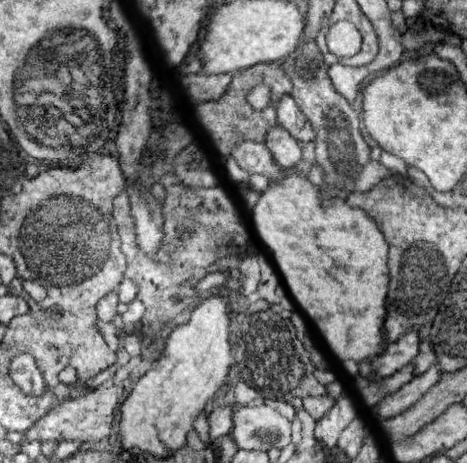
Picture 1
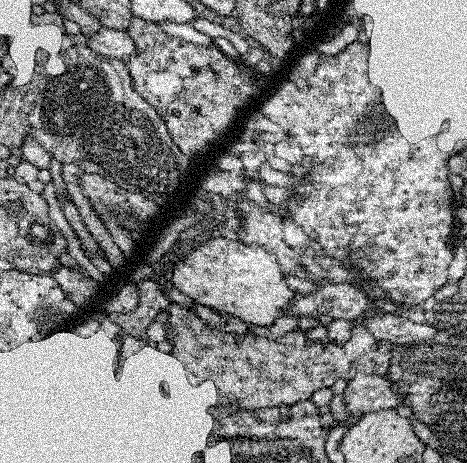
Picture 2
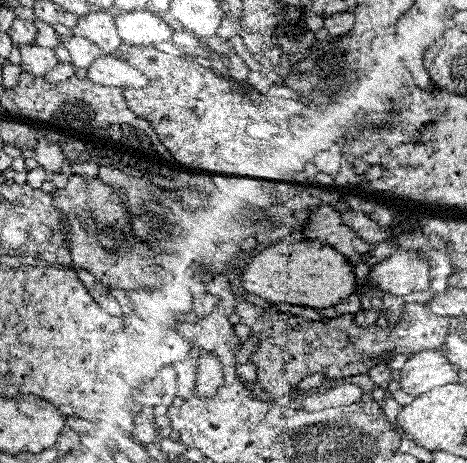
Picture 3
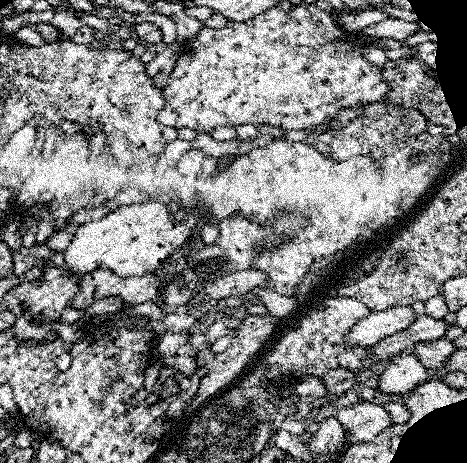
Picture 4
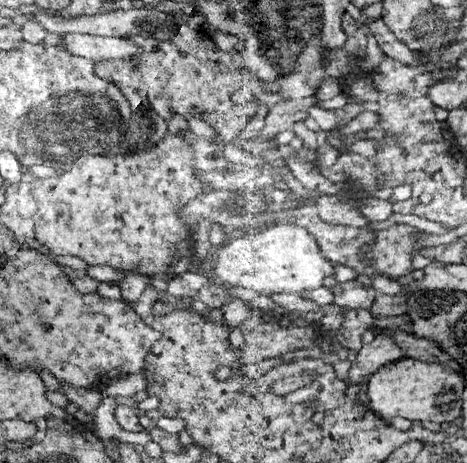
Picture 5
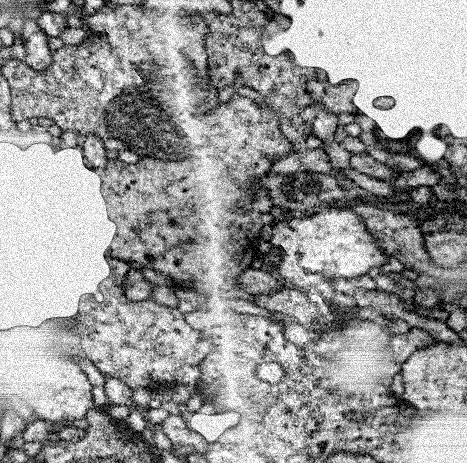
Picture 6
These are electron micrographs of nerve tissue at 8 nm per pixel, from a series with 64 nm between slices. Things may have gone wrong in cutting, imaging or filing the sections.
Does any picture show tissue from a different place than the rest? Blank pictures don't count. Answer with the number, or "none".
1

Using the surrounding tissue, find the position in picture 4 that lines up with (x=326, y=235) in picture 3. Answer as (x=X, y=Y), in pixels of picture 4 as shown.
(x=146, y=281)

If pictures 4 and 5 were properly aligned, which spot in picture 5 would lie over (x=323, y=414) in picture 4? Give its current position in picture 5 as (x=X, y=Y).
(x=181, y=6)

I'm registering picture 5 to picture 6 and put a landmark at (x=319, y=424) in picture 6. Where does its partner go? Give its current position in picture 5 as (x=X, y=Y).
(x=274, y=422)

